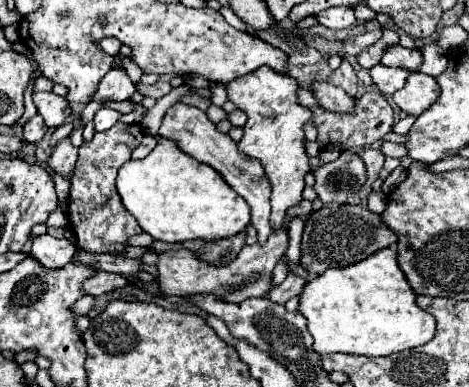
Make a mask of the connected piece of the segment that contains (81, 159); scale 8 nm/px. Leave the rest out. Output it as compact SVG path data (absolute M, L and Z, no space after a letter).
M118 122L110 130L96 132L90 142L82 142L78 148L78 162L68 198L68 218L70 228L78 240L78 248L86 252L124 254L128 240L136 234L142 234L142 228L122 206L120 194L116 190L118 168L130 160L132 150L140 144L142 138L144 130L138 124Z

